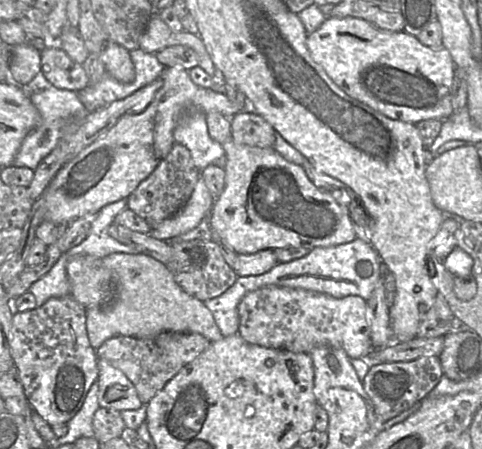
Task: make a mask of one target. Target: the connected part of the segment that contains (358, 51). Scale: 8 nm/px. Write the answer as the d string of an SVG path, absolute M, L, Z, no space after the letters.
M326 16L322 25L308 34L306 44L312 58L347 95L391 119L417 124L428 119L444 121L454 114L451 86L455 64L443 46L430 48L404 30L385 31L361 18L334 16Z

